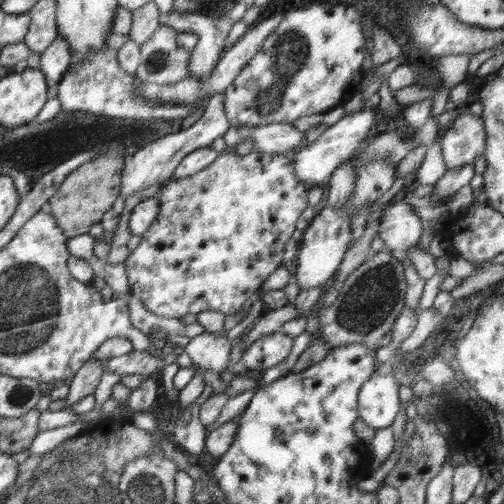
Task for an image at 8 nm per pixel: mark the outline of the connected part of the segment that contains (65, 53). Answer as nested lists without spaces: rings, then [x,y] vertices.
[[[57,37],[41,54],[40,70],[47,77],[47,85],[53,93],[60,81],[69,74],[72,62],[70,45],[66,39]]]

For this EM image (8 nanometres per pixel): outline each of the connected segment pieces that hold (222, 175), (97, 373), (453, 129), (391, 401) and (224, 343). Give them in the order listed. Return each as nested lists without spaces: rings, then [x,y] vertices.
[[[229,149],[227,152],[219,154],[212,164],[209,164],[204,170],[200,170],[194,176],[188,176],[184,180],[173,179],[172,177],[162,185],[161,194],[159,196],[160,210],[150,228],[142,235],[142,240],[138,247],[130,252],[125,260],[127,272],[127,281],[131,294],[140,298],[144,306],[149,309],[152,314],[157,316],[182,319],[186,314],[200,314],[205,310],[217,310],[222,314],[234,314],[242,308],[242,304],[254,296],[254,292],[259,290],[261,286],[268,280],[273,272],[286,266],[282,263],[282,255],[284,253],[284,244],[288,242],[296,228],[296,220],[307,207],[307,190],[309,186],[302,184],[296,174],[294,174],[293,159],[286,157],[286,154],[278,154],[276,152],[260,152],[254,149],[246,156],[238,156]]]
[[[91,357],[86,363],[80,367],[78,374],[72,377],[69,385],[69,393],[65,398],[66,408],[72,406],[78,400],[82,400],[84,396],[92,394],[100,382],[102,376],[102,367],[100,360]]]
[[[454,115],[450,128],[440,135],[446,170],[473,164],[485,150],[486,131],[483,120],[476,115]]]
[[[376,372],[360,387],[359,418],[375,429],[391,426],[400,410],[399,378],[394,372]]]
[[[202,333],[189,340],[183,340],[185,351],[192,362],[202,369],[221,373],[231,358],[232,340],[226,335]]]

